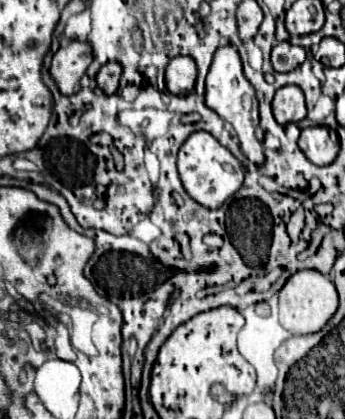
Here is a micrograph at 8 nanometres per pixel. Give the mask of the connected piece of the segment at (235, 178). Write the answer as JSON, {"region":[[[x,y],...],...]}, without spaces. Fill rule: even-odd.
{"region":[[[206,131],[192,133],[178,153],[178,173],[184,183],[186,193],[204,207],[220,207],[232,193],[236,193],[244,179],[244,169],[240,161],[224,147],[216,137]]]}

